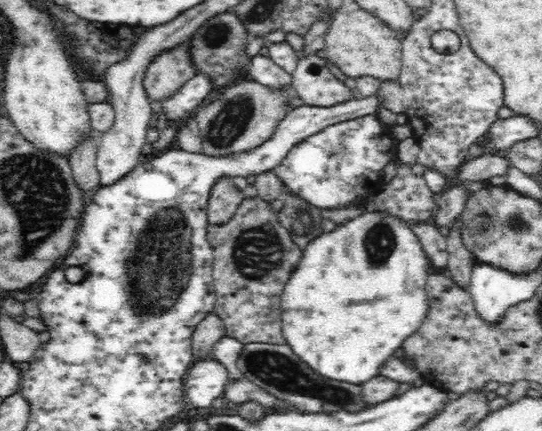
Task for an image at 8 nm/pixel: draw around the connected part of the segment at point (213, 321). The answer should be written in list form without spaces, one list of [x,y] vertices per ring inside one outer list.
[[[215,312],[209,313],[195,328],[192,352],[196,357],[210,358],[215,344],[226,336],[225,323]]]

